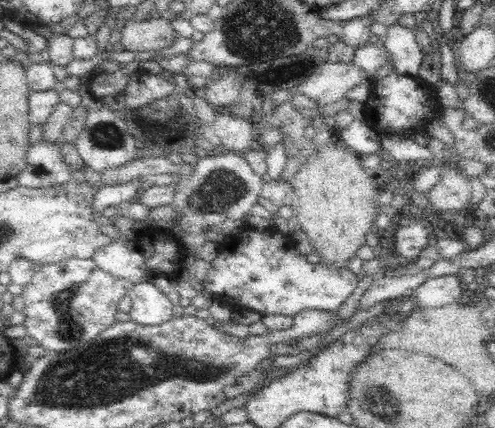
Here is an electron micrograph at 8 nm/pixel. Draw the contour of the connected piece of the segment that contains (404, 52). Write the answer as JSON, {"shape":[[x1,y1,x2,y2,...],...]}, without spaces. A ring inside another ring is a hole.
{"shape":[[397,21,391,23,383,46,392,55,392,65,395,72,404,76,417,77,417,71,419,71,421,59,423,59,423,52,417,44,416,32,412,28,401,26]]}

